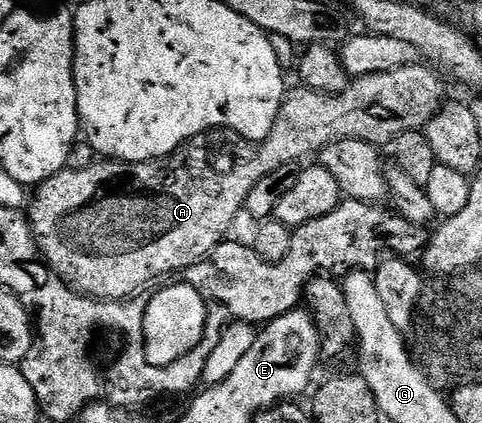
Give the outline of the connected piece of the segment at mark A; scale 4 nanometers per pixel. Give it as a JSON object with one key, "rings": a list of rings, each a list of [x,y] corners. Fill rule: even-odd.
{"rings":[[[412,64],[402,66],[396,70],[389,72],[373,72],[369,76],[361,76],[354,79],[347,87],[343,94],[326,94],[320,90],[308,90],[306,88],[298,88],[299,90],[288,89],[286,91],[283,103],[279,109],[279,118],[273,124],[271,135],[260,142],[251,142],[244,138],[242,133],[235,128],[216,128],[207,130],[203,134],[198,134],[196,138],[179,147],[174,155],[168,157],[166,161],[152,160],[144,162],[142,165],[132,164],[130,162],[117,162],[114,160],[95,160],[92,166],[79,166],[63,170],[60,174],[54,174],[49,180],[39,183],[33,194],[33,201],[29,206],[29,221],[34,230],[35,237],[38,239],[38,247],[41,249],[42,255],[47,256],[46,261],[50,263],[55,270],[58,271],[60,277],[67,282],[67,285],[74,287],[79,294],[90,299],[98,300],[128,300],[134,298],[140,292],[146,291],[146,286],[150,282],[155,282],[158,278],[163,278],[166,274],[182,272],[189,269],[193,264],[203,261],[214,251],[220,242],[228,237],[227,234],[231,230],[231,225],[235,222],[235,217],[240,213],[244,213],[247,205],[247,197],[249,192],[253,192],[253,188],[257,188],[257,180],[261,180],[265,176],[269,176],[269,172],[277,172],[277,168],[285,168],[285,164],[290,162],[302,163],[303,158],[307,158],[310,154],[318,155],[327,149],[332,142],[341,142],[345,138],[356,138],[362,142],[372,144],[380,144],[379,142],[394,143],[396,138],[402,136],[410,130],[422,131],[428,124],[429,120],[433,120],[433,116],[438,110],[443,109],[445,99],[443,99],[443,82],[430,70],[427,66],[419,66],[420,64]]]}

